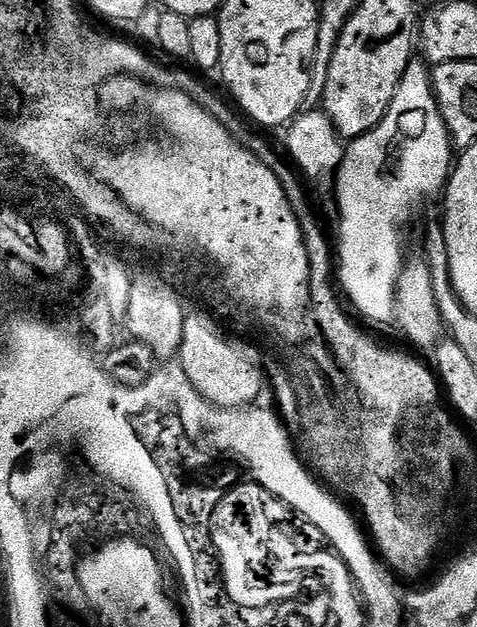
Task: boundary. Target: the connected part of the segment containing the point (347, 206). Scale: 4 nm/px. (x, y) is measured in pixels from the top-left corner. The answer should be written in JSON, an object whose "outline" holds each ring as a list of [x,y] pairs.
{"outline":[[[413,62],[404,71],[404,77],[380,125],[365,136],[355,137],[345,147],[344,160],[334,177],[336,208],[344,211],[340,218],[344,223],[344,241],[340,244],[340,252],[338,248],[338,284],[341,289],[344,287],[352,292],[352,304],[360,308],[365,321],[371,316],[376,316],[376,326],[391,325],[395,321],[396,283],[400,281],[406,263],[404,248],[400,245],[400,231],[427,200],[434,199],[436,195],[437,199],[445,191],[453,167],[454,145],[436,101],[429,65]]]}

